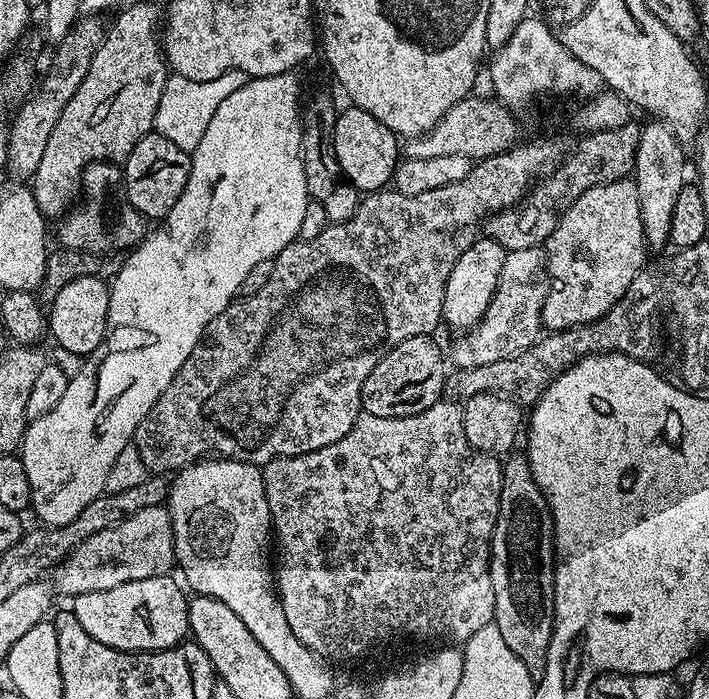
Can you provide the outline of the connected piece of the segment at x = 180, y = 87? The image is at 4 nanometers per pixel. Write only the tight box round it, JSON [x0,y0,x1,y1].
[154,72,245,154]

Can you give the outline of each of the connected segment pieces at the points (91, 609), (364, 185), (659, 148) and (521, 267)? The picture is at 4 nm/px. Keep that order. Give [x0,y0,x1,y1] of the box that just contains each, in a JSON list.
[[70,575,189,652],[332,106,402,194],[634,122,686,248],[452,248,550,362]]

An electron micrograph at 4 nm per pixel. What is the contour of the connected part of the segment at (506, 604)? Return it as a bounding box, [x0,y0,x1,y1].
[487,454,554,678]

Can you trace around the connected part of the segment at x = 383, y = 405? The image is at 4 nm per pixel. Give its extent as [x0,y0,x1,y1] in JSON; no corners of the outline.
[360,336,444,418]

